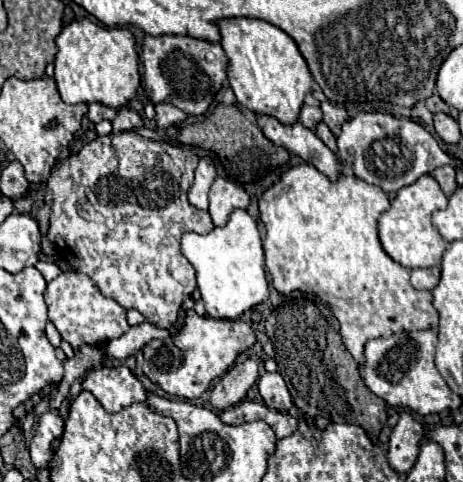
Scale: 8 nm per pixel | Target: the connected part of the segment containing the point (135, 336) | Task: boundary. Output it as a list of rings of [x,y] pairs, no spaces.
[[[142,323],[142,325],[130,327],[122,337],[112,339],[106,347],[106,355],[114,357],[118,361],[126,361],[130,355],[140,351],[152,339],[166,339],[168,335],[170,333],[166,329],[158,329],[152,323]]]

